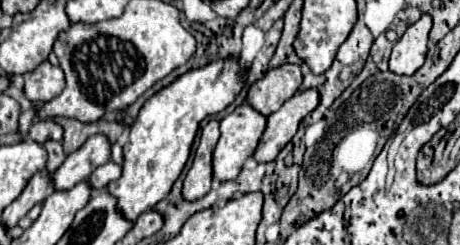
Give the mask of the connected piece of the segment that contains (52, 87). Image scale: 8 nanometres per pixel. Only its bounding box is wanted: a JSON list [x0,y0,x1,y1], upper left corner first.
[23,61,65,101]

